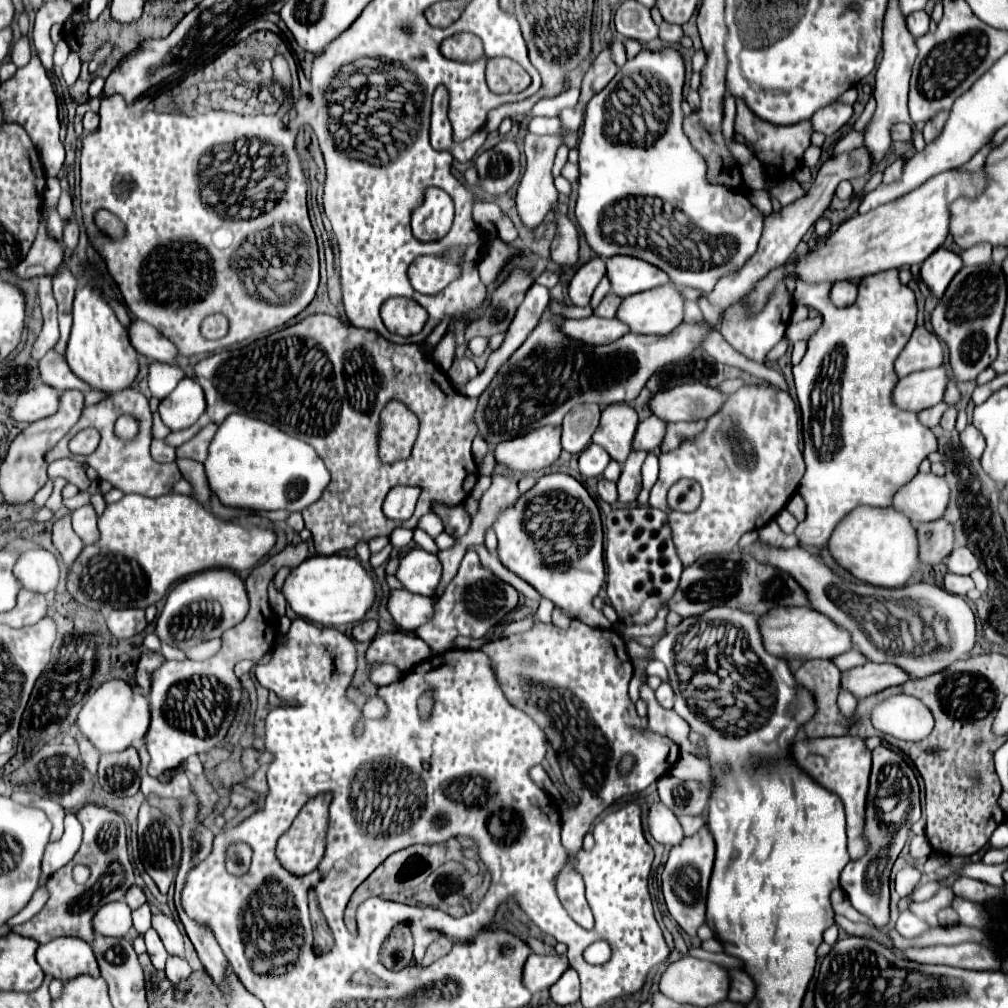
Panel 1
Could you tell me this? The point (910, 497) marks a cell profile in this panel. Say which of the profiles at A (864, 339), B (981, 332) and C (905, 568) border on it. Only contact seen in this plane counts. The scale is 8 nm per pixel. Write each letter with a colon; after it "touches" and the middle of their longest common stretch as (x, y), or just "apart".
A: touches (901, 486)
B: apart
C: touches (902, 514)

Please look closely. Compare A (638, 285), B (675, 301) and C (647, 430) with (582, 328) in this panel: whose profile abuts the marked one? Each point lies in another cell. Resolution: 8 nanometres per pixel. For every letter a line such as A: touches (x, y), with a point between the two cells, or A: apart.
A: apart
B: touches (623, 322)
C: apart

